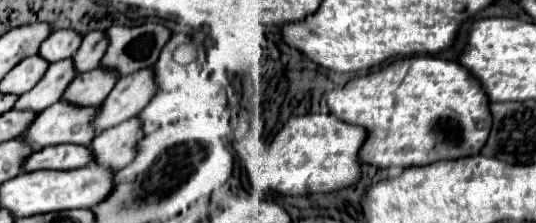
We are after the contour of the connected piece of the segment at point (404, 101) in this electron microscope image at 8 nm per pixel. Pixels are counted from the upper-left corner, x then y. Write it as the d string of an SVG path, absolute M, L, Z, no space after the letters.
M414 56L398 60L380 72L350 80L344 88L328 92L326 102L340 120L364 126L368 130L368 140L362 146L362 162L378 168L412 168L440 160L474 156L484 148L492 128L492 112L488 110L490 100L484 94L486 92L480 88L480 80L476 80L476 76L472 76L468 68L458 62L434 56Z

